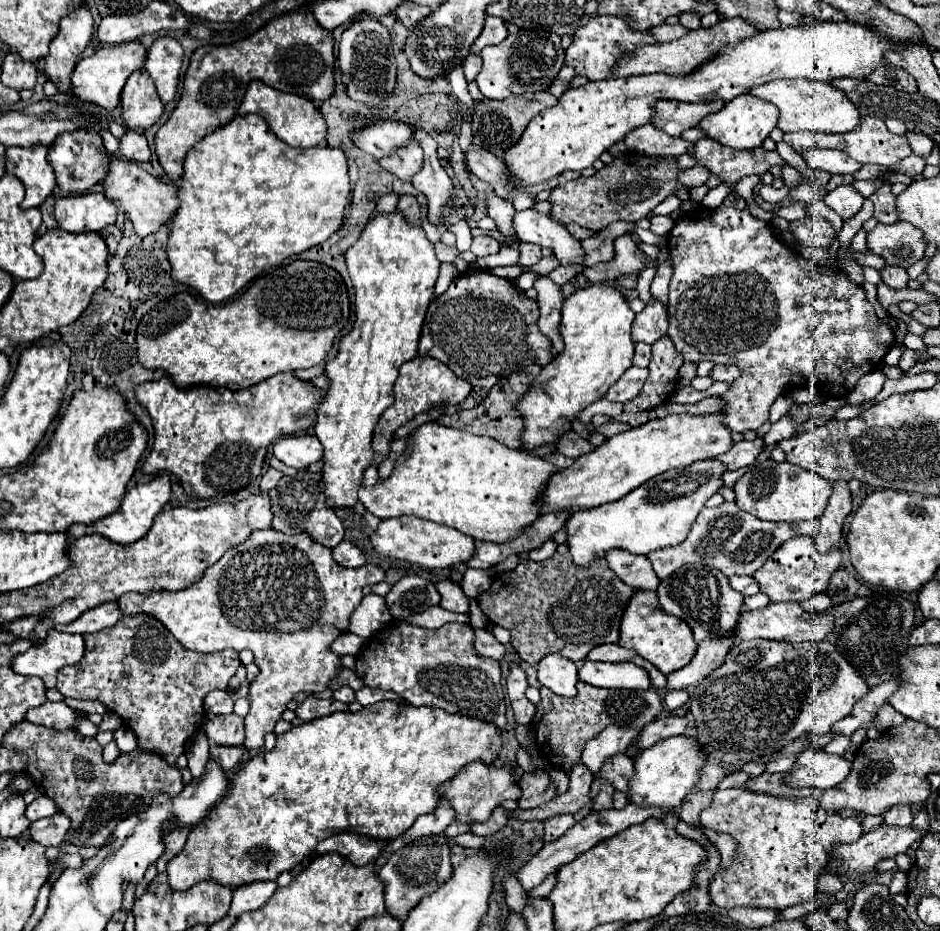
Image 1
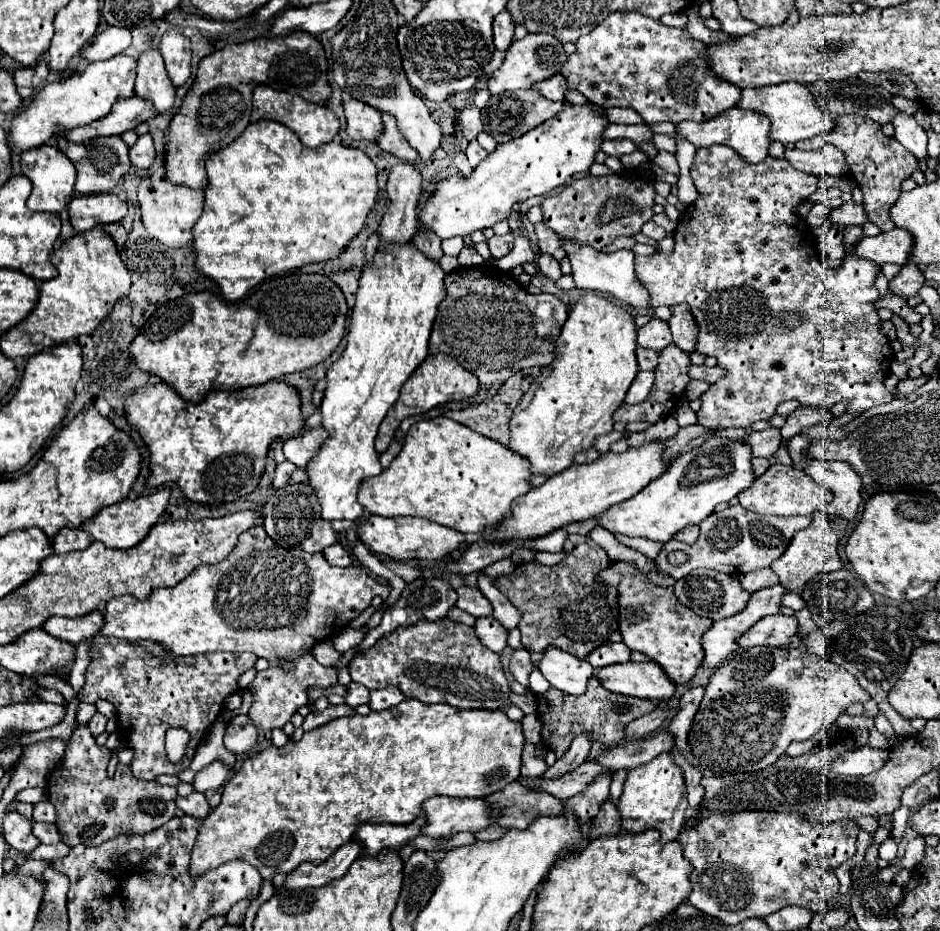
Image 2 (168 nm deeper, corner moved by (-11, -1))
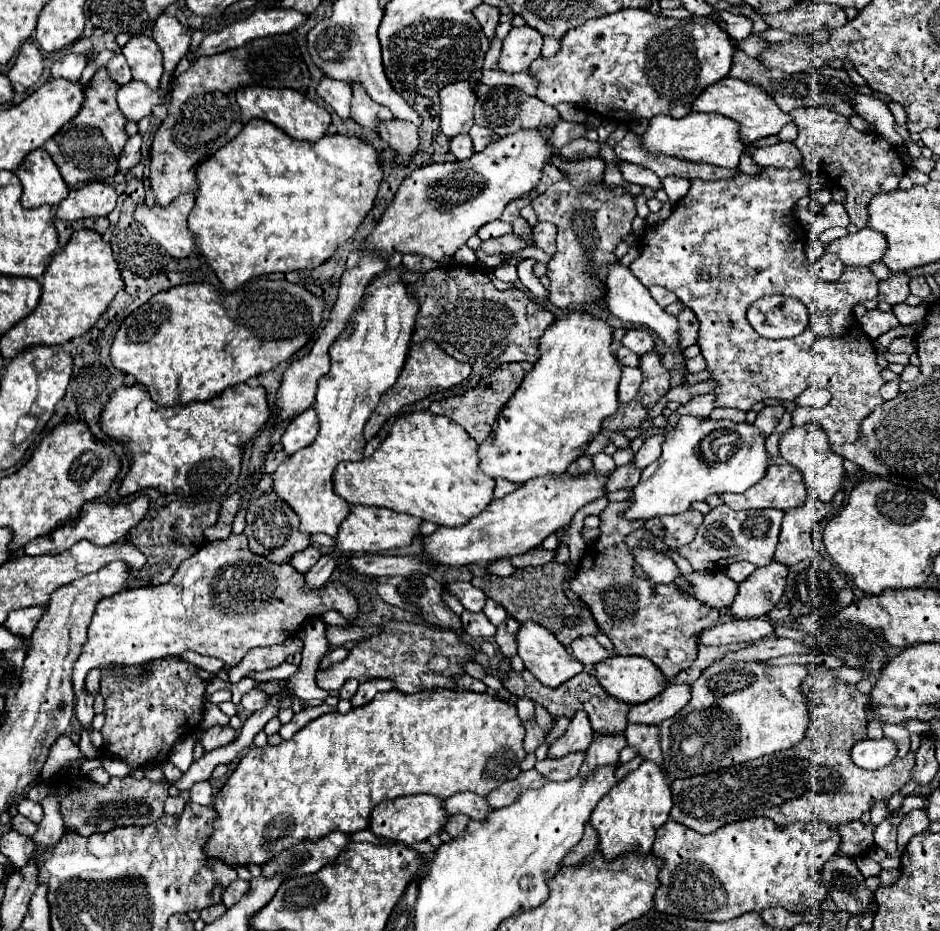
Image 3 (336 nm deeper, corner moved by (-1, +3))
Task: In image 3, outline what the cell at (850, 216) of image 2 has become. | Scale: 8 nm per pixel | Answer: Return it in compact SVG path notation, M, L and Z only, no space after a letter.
M829 202L827 206L823 206L823 210L815 216L815 220L807 226L807 230L813 240L817 238L817 234L821 234L833 226L843 226L843 228L849 226L849 216L847 216L843 204L839 204L839 202Z

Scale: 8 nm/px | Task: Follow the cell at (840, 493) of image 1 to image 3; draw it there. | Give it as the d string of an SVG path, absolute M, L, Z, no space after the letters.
M809 422L805 426L791 426L787 432L783 432L783 436L779 440L779 452L791 466L795 466L797 470L803 472L807 486L821 500L829 502L841 490L843 478L845 478L843 458L831 450L827 434L817 422Z

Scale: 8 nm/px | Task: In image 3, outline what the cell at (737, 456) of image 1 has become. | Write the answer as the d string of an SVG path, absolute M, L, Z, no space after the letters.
M765 406L759 414L757 414L757 420L755 420L755 426L763 432L763 436L769 436L773 432L773 428L777 426L779 418L783 416L785 408L783 406Z

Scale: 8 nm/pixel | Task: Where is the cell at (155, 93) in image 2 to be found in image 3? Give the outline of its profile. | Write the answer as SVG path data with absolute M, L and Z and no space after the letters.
M137 34L121 48L121 52L131 66L133 78L145 82L149 88L155 90L163 74L163 56L157 48L157 42L151 40L151 36L147 34Z

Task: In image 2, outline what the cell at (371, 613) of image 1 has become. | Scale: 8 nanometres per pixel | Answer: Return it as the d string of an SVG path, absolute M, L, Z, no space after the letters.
M367 626L347 628L345 632L341 632L341 634L333 640L333 644L335 644L335 648L337 648L339 652L347 652L347 650L359 646L359 644L365 640L367 634L369 634L369 628L367 628Z

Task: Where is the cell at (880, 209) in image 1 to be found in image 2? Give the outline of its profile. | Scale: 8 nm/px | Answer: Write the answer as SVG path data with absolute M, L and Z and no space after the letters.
M859 114L835 116L835 118L837 118L835 130L831 130L827 134L819 134L809 140L799 140L799 142L795 142L795 148L817 150L823 144L837 146L845 154L847 164L851 166L851 178L863 190L863 206L865 206L867 218L873 224L877 224L883 232L893 230L895 222L889 216L889 208L899 198L903 180L909 178L919 168L915 156L911 156L911 152L907 152L907 148L903 148L903 144L899 144L899 140L895 140L893 136L887 136L881 130L881 124L875 124L871 118L865 118Z

